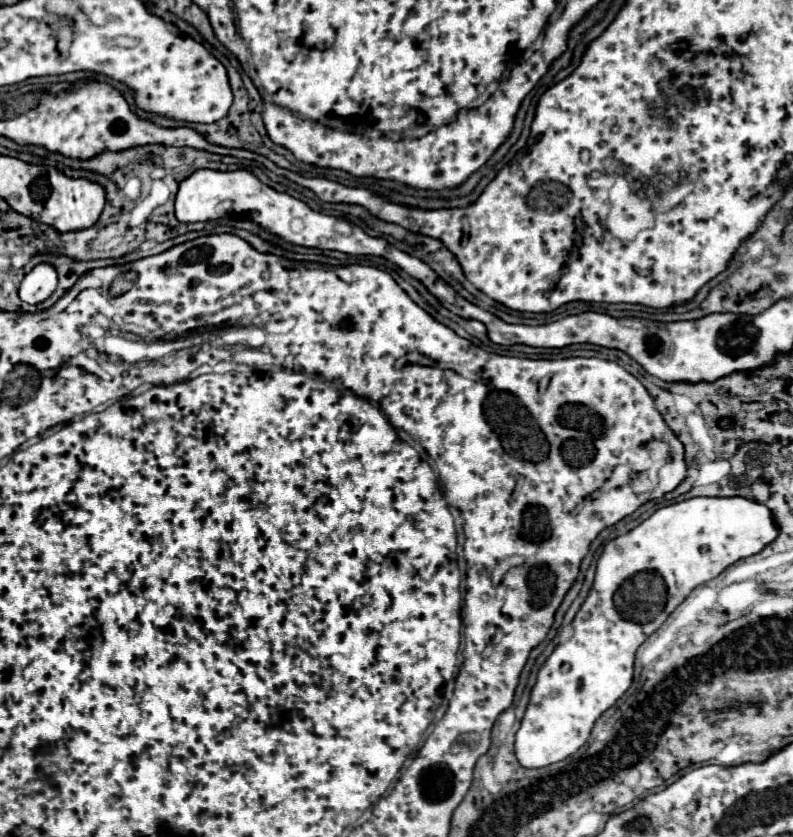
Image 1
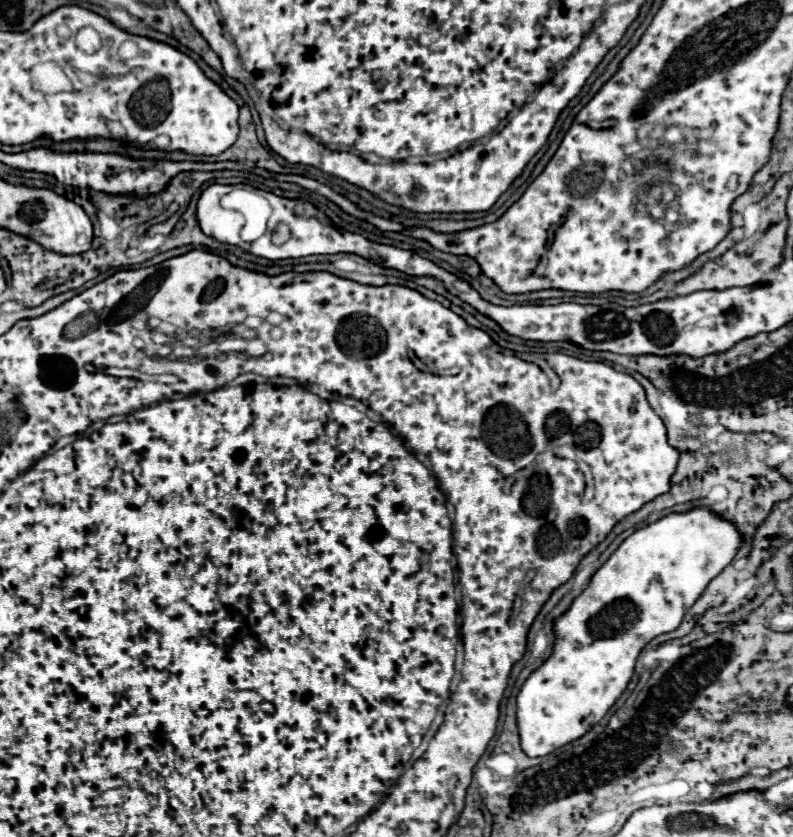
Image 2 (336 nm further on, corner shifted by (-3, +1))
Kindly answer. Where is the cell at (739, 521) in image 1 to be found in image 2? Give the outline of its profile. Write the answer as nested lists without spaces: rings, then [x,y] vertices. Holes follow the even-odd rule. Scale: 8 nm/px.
[[[706,506],[672,512],[628,536],[592,576],[588,588],[572,602],[570,610],[556,620],[552,656],[528,676],[516,696],[522,750],[532,758],[546,756],[554,748],[562,748],[590,732],[626,690],[640,650],[658,634],[680,626],[686,610],[698,600],[708,582],[734,560],[740,546],[742,534],[738,526]]]

